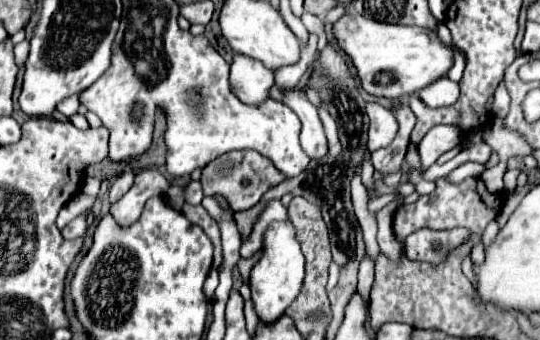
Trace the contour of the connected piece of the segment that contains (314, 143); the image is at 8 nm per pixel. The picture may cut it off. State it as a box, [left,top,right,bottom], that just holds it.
[272,86,328,160]

